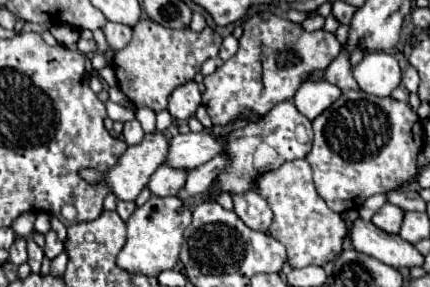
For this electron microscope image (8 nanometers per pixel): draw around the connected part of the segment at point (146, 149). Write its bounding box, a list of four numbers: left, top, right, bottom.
[83,131,169,201]

